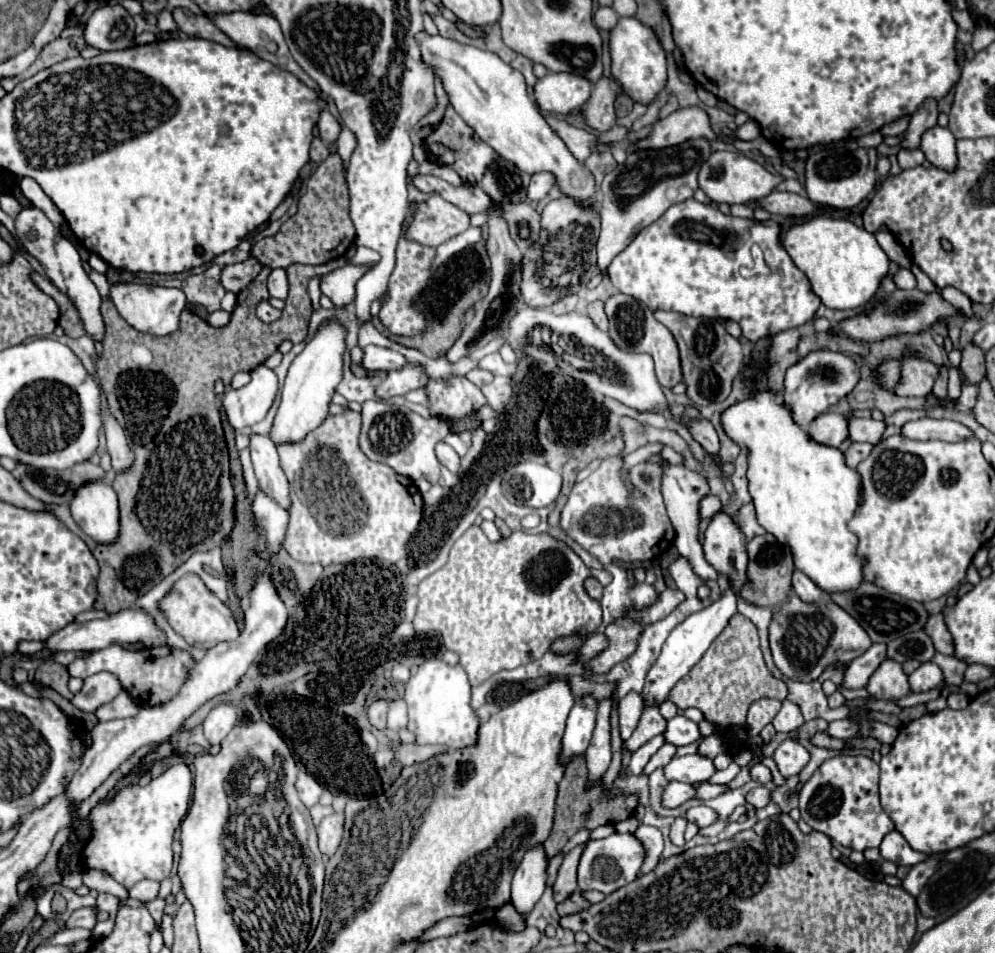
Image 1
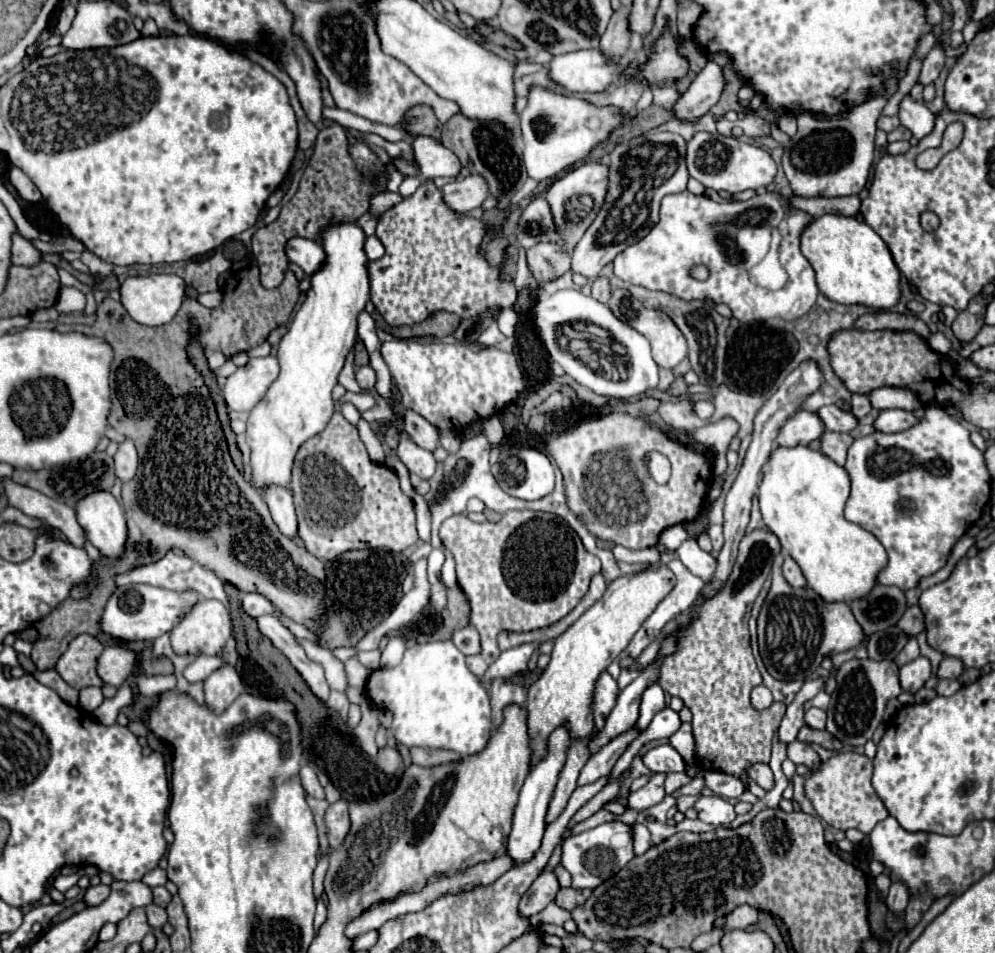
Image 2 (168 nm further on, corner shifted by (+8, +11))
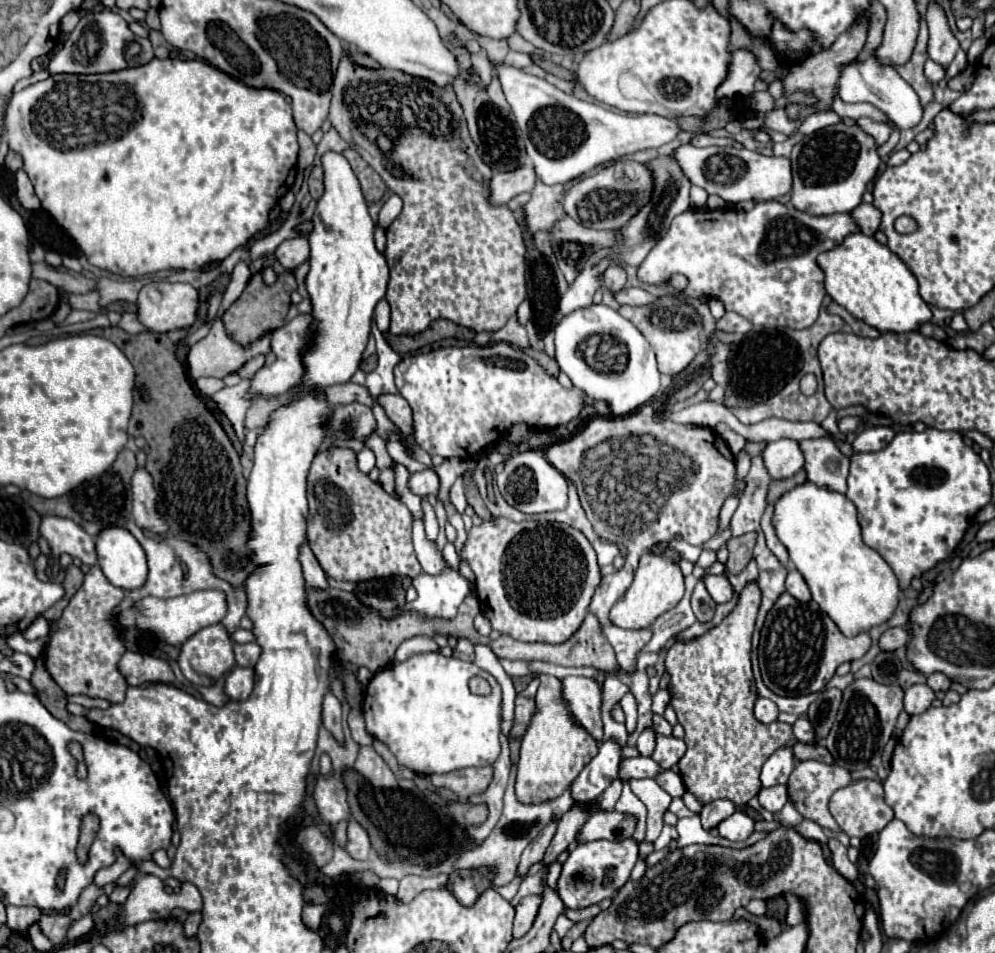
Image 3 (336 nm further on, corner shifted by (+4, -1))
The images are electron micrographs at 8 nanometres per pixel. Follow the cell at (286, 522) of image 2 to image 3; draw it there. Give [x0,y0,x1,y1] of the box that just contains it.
[298,542,328,588]

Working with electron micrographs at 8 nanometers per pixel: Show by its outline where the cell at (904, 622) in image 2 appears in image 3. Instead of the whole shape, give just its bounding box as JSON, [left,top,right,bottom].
[880,628,908,650]

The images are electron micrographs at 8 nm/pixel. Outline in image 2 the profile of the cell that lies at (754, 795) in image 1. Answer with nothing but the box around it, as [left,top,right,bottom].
[704,772,744,798]

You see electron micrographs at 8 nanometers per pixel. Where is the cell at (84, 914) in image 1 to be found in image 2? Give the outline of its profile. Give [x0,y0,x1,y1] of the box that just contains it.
[84,884,110,906]

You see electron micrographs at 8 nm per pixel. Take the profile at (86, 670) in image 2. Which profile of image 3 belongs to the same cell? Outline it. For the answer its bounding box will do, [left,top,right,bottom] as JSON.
[46,566,128,704]

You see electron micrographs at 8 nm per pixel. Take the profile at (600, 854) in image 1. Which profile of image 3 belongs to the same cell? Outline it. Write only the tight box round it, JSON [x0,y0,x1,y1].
[558,838,638,908]

